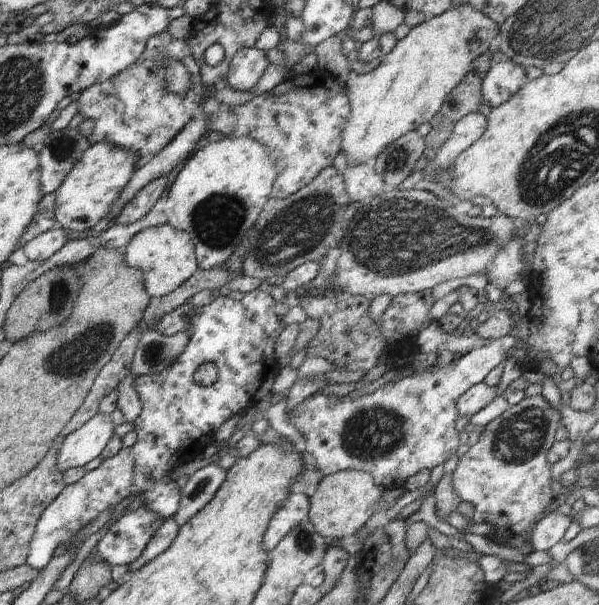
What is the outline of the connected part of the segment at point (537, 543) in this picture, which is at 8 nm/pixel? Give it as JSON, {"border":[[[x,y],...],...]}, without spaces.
{"border":[[[551,512],[540,519],[531,532],[531,543],[535,551],[549,551],[556,543],[563,541],[572,519],[566,515]]]}

